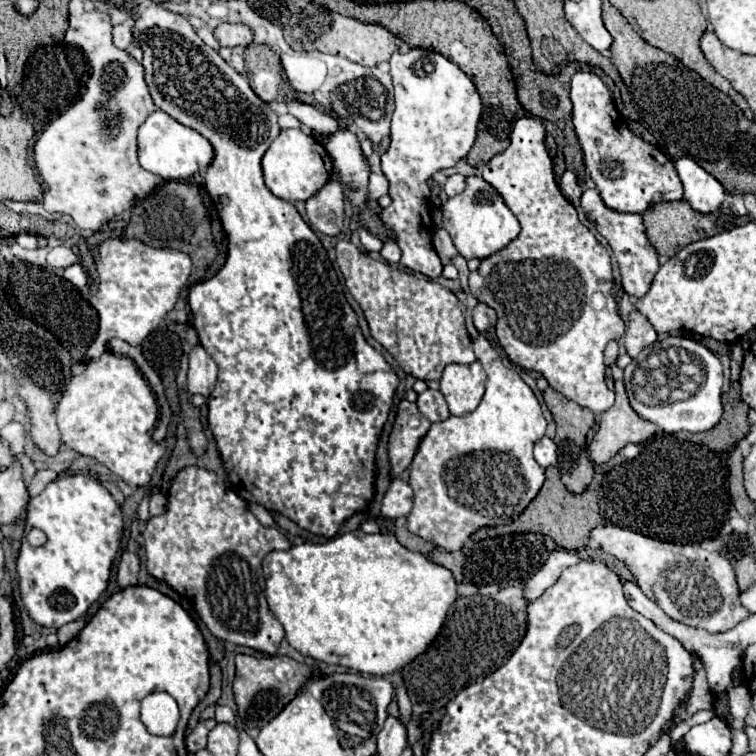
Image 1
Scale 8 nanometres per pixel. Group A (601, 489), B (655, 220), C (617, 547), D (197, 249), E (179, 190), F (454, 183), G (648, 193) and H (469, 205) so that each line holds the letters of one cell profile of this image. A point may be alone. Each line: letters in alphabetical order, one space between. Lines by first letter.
A
B
C
D E
F
G
H

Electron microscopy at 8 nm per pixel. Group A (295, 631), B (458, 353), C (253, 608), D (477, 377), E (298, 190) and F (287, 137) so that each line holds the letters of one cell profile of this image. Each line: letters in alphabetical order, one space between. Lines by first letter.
A
B
C
D
E F

